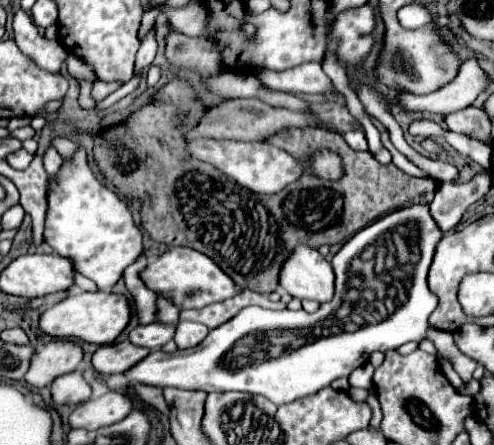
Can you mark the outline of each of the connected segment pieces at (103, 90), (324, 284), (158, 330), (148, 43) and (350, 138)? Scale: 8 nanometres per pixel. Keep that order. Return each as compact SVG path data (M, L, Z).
M97 81L97 83L93 85L93 99L95 99L95 101L101 101L101 99L105 99L109 93L113 93L113 91L119 89L119 87L121 87L119 81L113 81L113 83Z
M297 245L281 267L279 285L297 299L315 299L319 303L333 299L331 263L313 247Z
M149 323L149 325L137 325L131 333L129 333L129 341L133 345L145 347L149 351L157 351L161 349L167 341L173 339L175 327L173 325L161 325L161 323Z
M151 29L143 39L141 39L141 47L137 53L137 61L135 61L135 69L137 71L147 71L149 65L153 63L157 55L157 39L155 39L155 29Z
M353 130L343 135L346 143L356 151L367 151L368 143L364 131Z

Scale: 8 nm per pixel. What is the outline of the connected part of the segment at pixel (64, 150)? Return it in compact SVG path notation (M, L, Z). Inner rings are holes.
M65 138L53 139L52 146L62 155L64 161L69 160L77 149L75 142Z

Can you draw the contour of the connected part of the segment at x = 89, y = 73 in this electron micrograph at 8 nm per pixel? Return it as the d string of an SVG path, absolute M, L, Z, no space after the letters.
M73 55L67 57L67 71L69 71L69 75L73 75L75 79L91 79L91 81L97 79L95 73L93 73L93 69L89 69L79 57L73 57Z

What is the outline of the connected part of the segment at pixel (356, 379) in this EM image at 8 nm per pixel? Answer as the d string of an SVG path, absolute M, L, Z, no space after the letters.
M365 363L361 365L359 369L355 369L351 375L349 375L349 385L351 387L363 387L363 389L371 389L371 379L373 379L373 365L371 363Z

